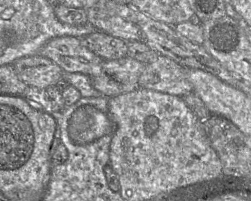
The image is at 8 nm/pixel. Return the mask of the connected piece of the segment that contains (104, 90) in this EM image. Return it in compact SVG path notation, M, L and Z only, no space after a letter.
M131 57L104 60L98 74L91 77L93 87L106 98L136 90L146 64Z

